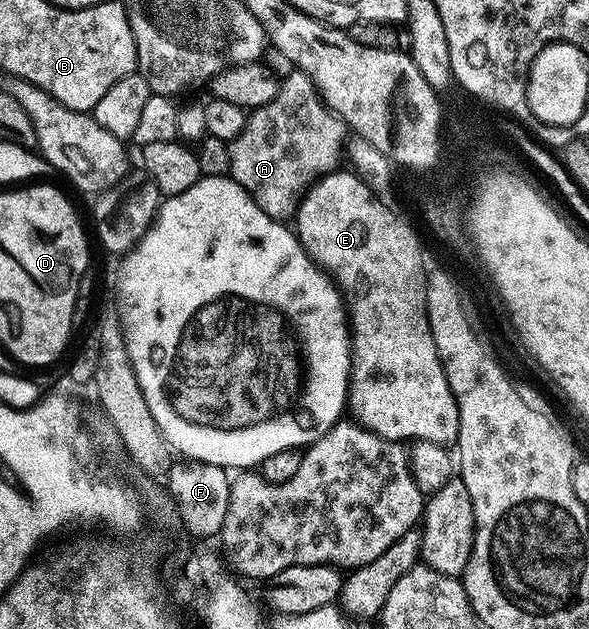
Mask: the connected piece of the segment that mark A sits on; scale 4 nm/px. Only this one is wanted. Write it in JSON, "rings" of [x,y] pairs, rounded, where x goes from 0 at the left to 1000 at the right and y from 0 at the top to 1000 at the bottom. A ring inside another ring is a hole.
{"rings":[[[492,111],[492,116],[486,122],[477,122],[472,135],[472,146],[460,159],[441,167],[438,172],[430,173],[416,186],[416,197],[407,207],[402,218],[389,224],[387,229],[387,278],[392,286],[399,286],[411,300],[428,313],[430,318],[441,328],[441,334],[448,334],[448,340],[455,340],[463,350],[475,350],[480,353],[491,351],[504,339],[506,326],[513,321],[513,313],[525,305],[526,299],[531,297],[540,286],[545,286],[548,280],[555,280],[560,273],[576,272],[579,258],[584,254],[584,237],[591,229],[591,205],[582,197],[577,186],[569,184],[552,165],[547,164],[547,154],[540,151],[540,141],[533,138],[533,132],[516,119],[514,114],[504,111]]]}

